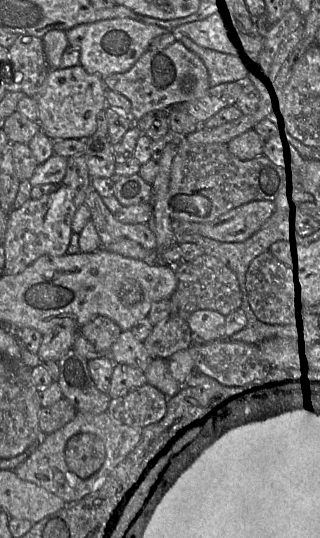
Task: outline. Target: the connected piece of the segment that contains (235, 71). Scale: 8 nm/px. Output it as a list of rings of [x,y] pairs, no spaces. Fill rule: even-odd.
[[[174,35],[174,37],[202,60],[209,74],[210,87],[237,82],[245,75],[251,75],[249,58],[231,59],[225,54],[198,46],[186,36]]]

